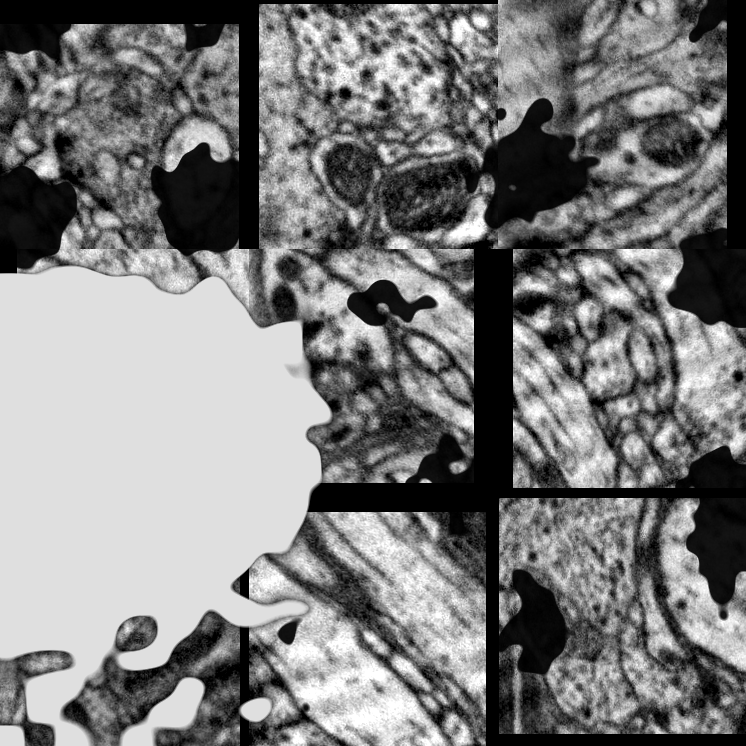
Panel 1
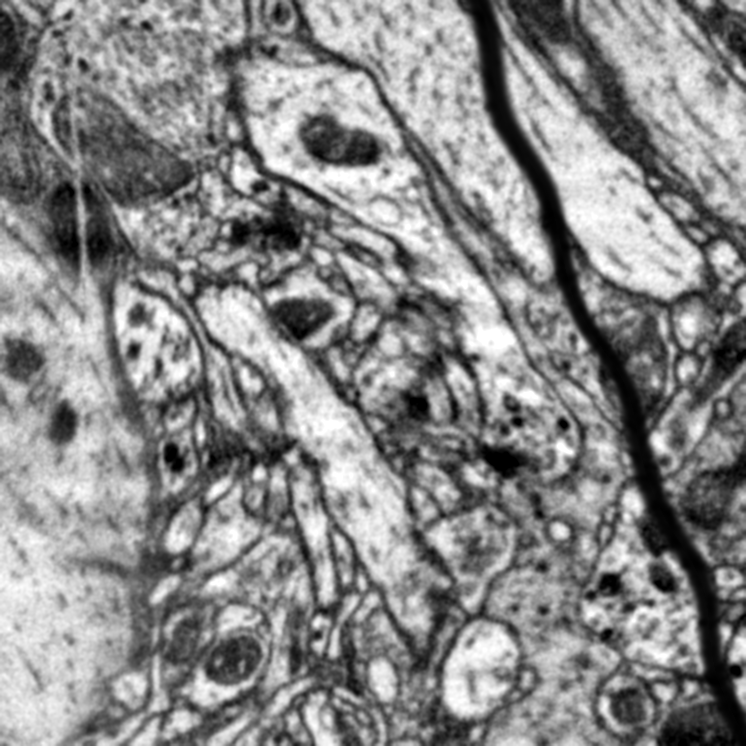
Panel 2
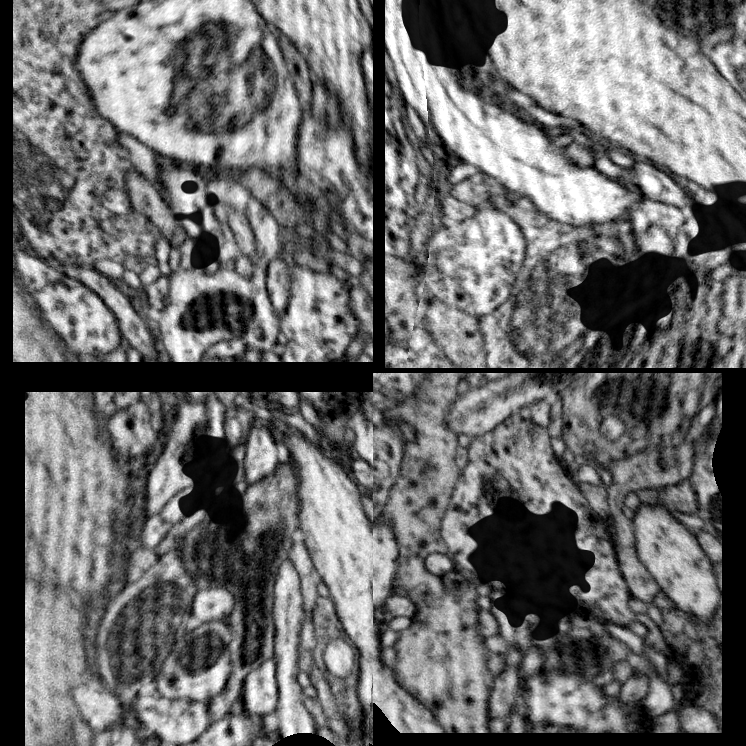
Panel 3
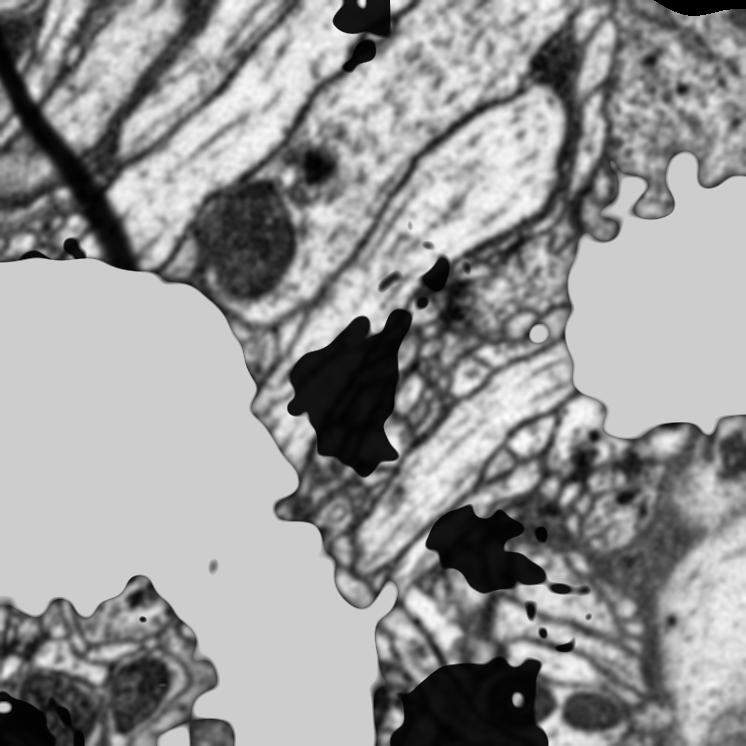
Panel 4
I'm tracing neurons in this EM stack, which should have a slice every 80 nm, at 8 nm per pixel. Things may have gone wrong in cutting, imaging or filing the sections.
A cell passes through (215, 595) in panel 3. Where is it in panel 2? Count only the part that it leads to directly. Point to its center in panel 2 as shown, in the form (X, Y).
(234, 618)

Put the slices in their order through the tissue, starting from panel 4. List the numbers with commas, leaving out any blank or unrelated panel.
4, 1, 2, 3

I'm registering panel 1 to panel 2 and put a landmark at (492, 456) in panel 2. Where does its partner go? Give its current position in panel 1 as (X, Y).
(687, 424)

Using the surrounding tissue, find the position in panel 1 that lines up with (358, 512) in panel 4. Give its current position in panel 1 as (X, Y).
(610, 446)

